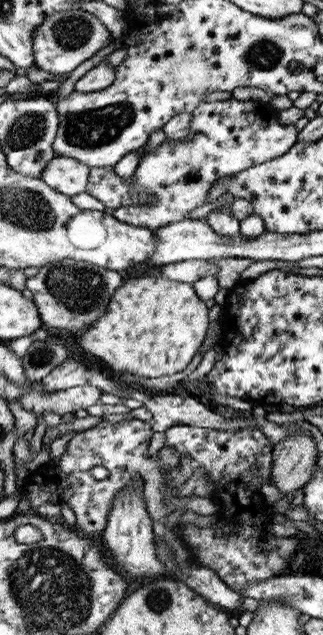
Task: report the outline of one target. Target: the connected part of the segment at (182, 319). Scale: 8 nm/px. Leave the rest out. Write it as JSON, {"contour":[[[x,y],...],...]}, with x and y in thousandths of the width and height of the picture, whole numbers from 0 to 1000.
{"contour":[[[464,431],[390,438],[341,469],[328,493],[266,524],[226,537],[238,546],[285,562],[322,567],[353,584],[396,584],[427,594],[508,594],[563,584],[613,556],[644,521],[644,483],[604,460],[594,446],[533,443],[508,435]]]}

